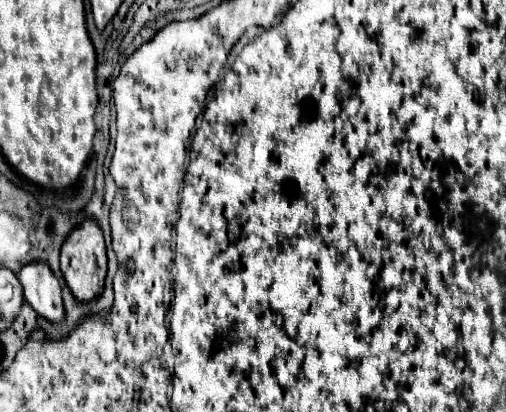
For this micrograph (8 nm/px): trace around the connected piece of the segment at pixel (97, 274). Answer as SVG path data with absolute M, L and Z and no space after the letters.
M86 219L66 237L60 251L60 271L66 279L68 289L72 289L76 301L92 301L100 297L100 293L104 291L104 277L106 277L106 245L104 235L96 221Z

